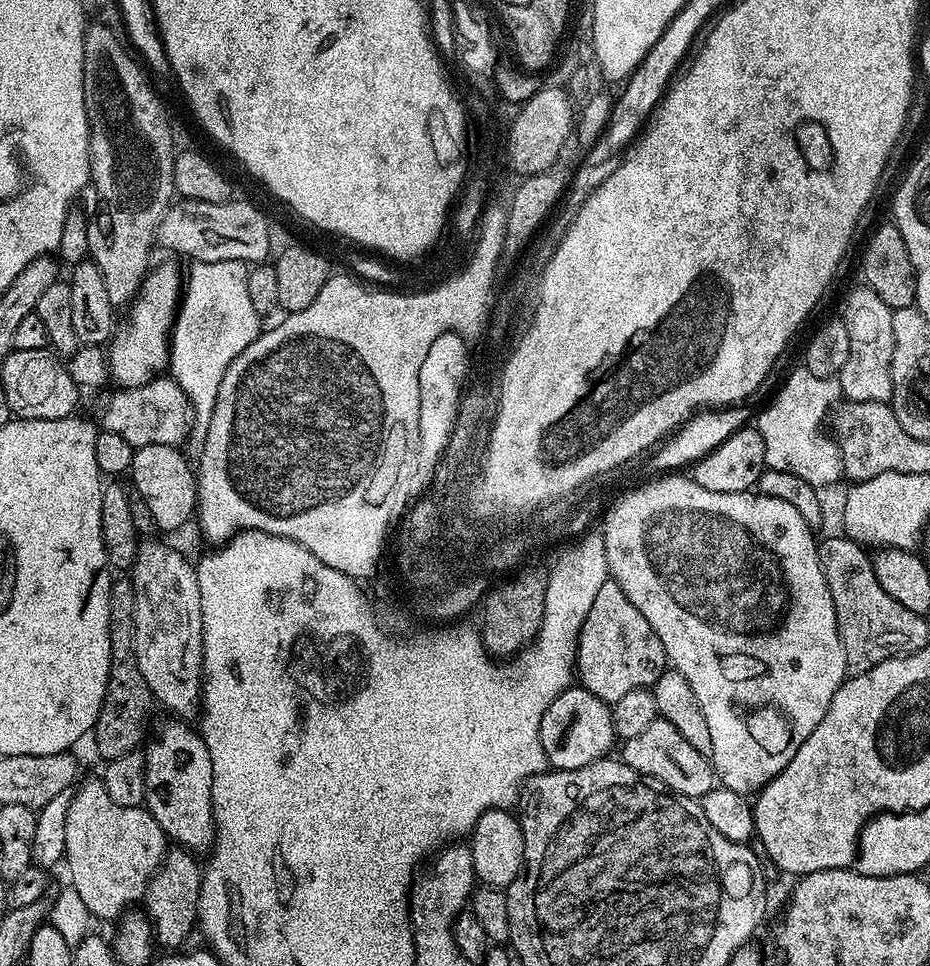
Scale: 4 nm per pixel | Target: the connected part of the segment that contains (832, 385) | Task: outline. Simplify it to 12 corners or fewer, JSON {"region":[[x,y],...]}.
{"region":[[802,366],[756,427],[766,466],[815,488],[843,477],[820,434],[843,392]]}

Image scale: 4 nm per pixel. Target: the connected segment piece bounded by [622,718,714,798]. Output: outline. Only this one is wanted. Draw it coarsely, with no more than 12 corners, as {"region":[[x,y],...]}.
{"region":[[659,718],[623,741],[638,774],[699,798],[711,759]]}

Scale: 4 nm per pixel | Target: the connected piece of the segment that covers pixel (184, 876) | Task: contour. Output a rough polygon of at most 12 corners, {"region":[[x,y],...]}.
{"region":[[172,846],[142,901],[155,943],[176,950],[200,915],[202,866]]}

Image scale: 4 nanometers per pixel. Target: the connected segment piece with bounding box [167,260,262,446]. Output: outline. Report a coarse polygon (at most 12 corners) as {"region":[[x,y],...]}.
{"region":[[197,260],[167,367],[208,433],[230,362],[260,335],[245,261]]}

